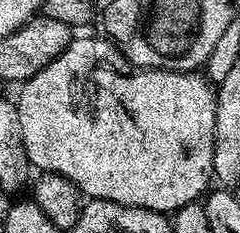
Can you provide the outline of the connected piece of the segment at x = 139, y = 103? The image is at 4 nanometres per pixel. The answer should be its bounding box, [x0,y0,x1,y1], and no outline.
[17,37,216,215]

